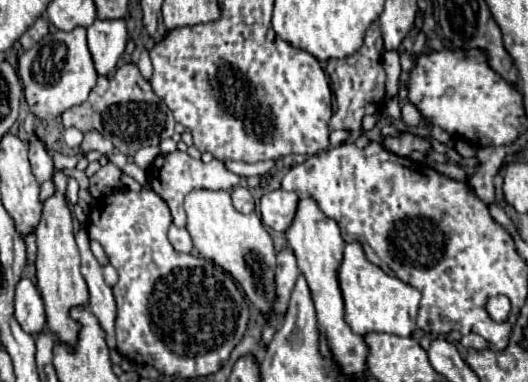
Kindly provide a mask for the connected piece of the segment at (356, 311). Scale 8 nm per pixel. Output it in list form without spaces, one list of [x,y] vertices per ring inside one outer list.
[[[359,242],[345,246],[343,262],[339,268],[339,284],[345,300],[345,320],[355,334],[367,336],[369,332],[389,332],[397,336],[411,336],[415,332],[421,292],[371,264],[365,258]]]

